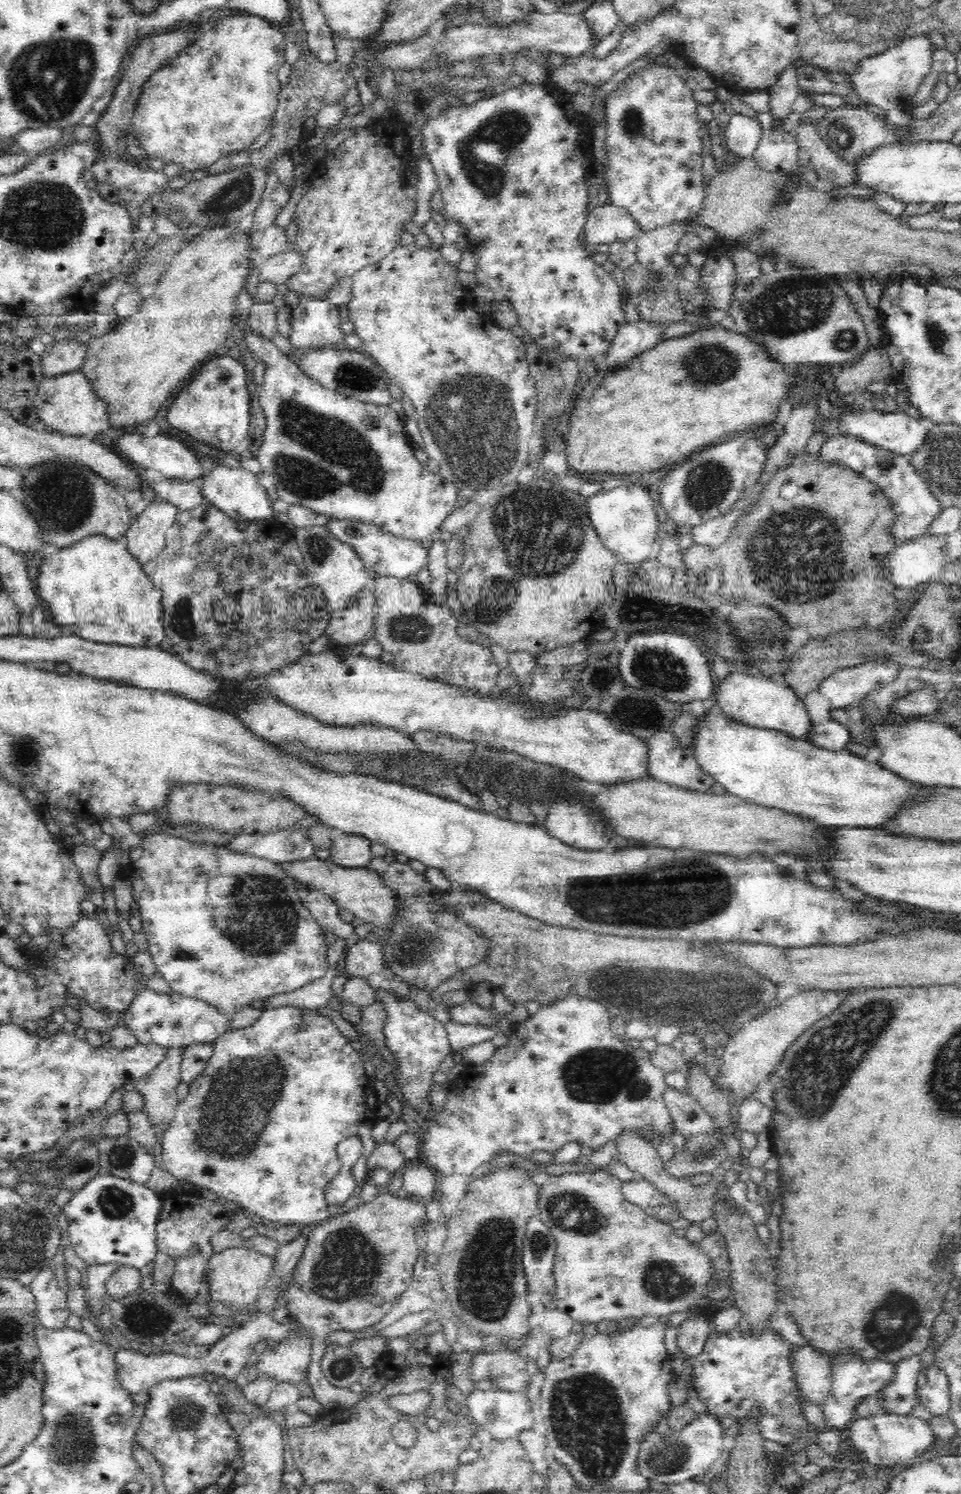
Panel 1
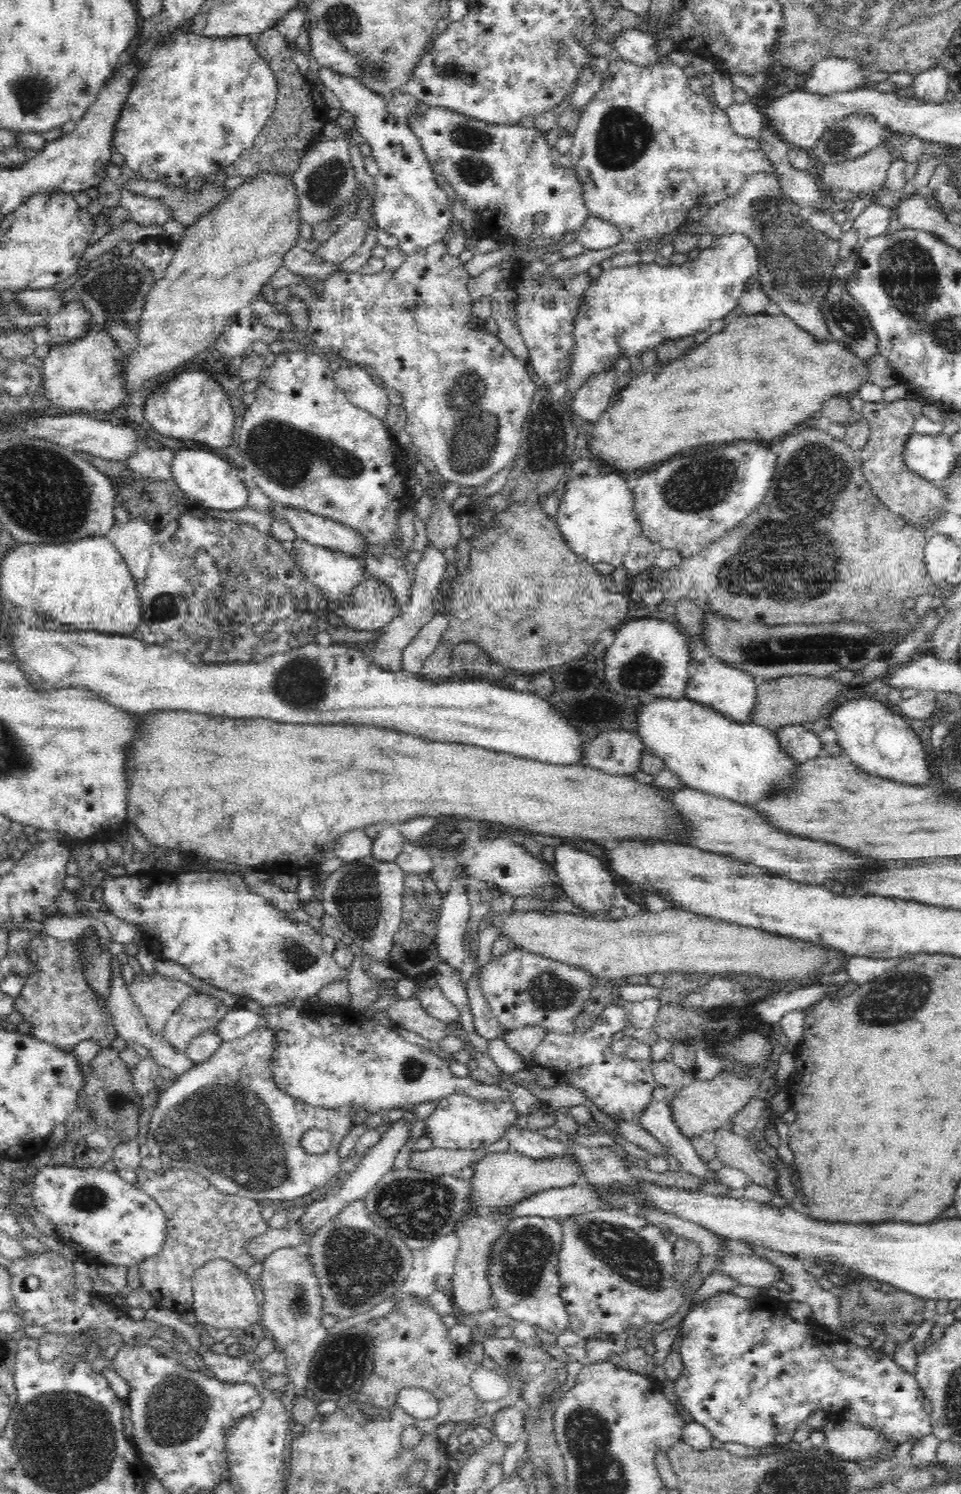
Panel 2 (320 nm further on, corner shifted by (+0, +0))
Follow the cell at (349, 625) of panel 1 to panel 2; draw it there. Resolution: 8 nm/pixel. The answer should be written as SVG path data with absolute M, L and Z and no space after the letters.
M373 578L365 579L350 592L345 603L341 605L340 610L338 610L339 617L341 622L352 630L378 631L400 614L401 611L393 605L394 601L391 590L384 583Z

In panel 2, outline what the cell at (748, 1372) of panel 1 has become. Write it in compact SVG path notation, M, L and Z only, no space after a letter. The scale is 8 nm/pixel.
M721 1292L716 1296L712 1296L712 1298L708 1298L708 1300L695 1304L696 1306L692 1306L690 1312L682 1320L683 1332L680 1333L678 1343L684 1368L682 1374L674 1381L676 1395L680 1397L678 1404L685 1410L688 1410L694 1421L710 1429L714 1439L718 1439L723 1443L738 1442L754 1449L775 1444L790 1444L792 1438L794 1438L794 1434L796 1434L797 1428L805 1420L808 1420L816 1410L823 1410L830 1417L862 1423L862 1425L876 1429L886 1435L886 1437L898 1441L898 1444L908 1441L918 1441L933 1432L930 1415L926 1414L926 1411L923 1409L923 1401L926 1397L918 1385L915 1373L911 1374L902 1369L892 1359L892 1356L886 1355L884 1351L871 1352L866 1347L860 1347L859 1345L846 1341L835 1332L828 1331L826 1327L821 1328L820 1325L816 1326L812 1322L809 1324L800 1324L788 1316L780 1319L778 1316L771 1316L770 1311L763 1310L763 1307L757 1310L754 1307L754 1299L740 1298L740 1296L736 1296L732 1292Z

